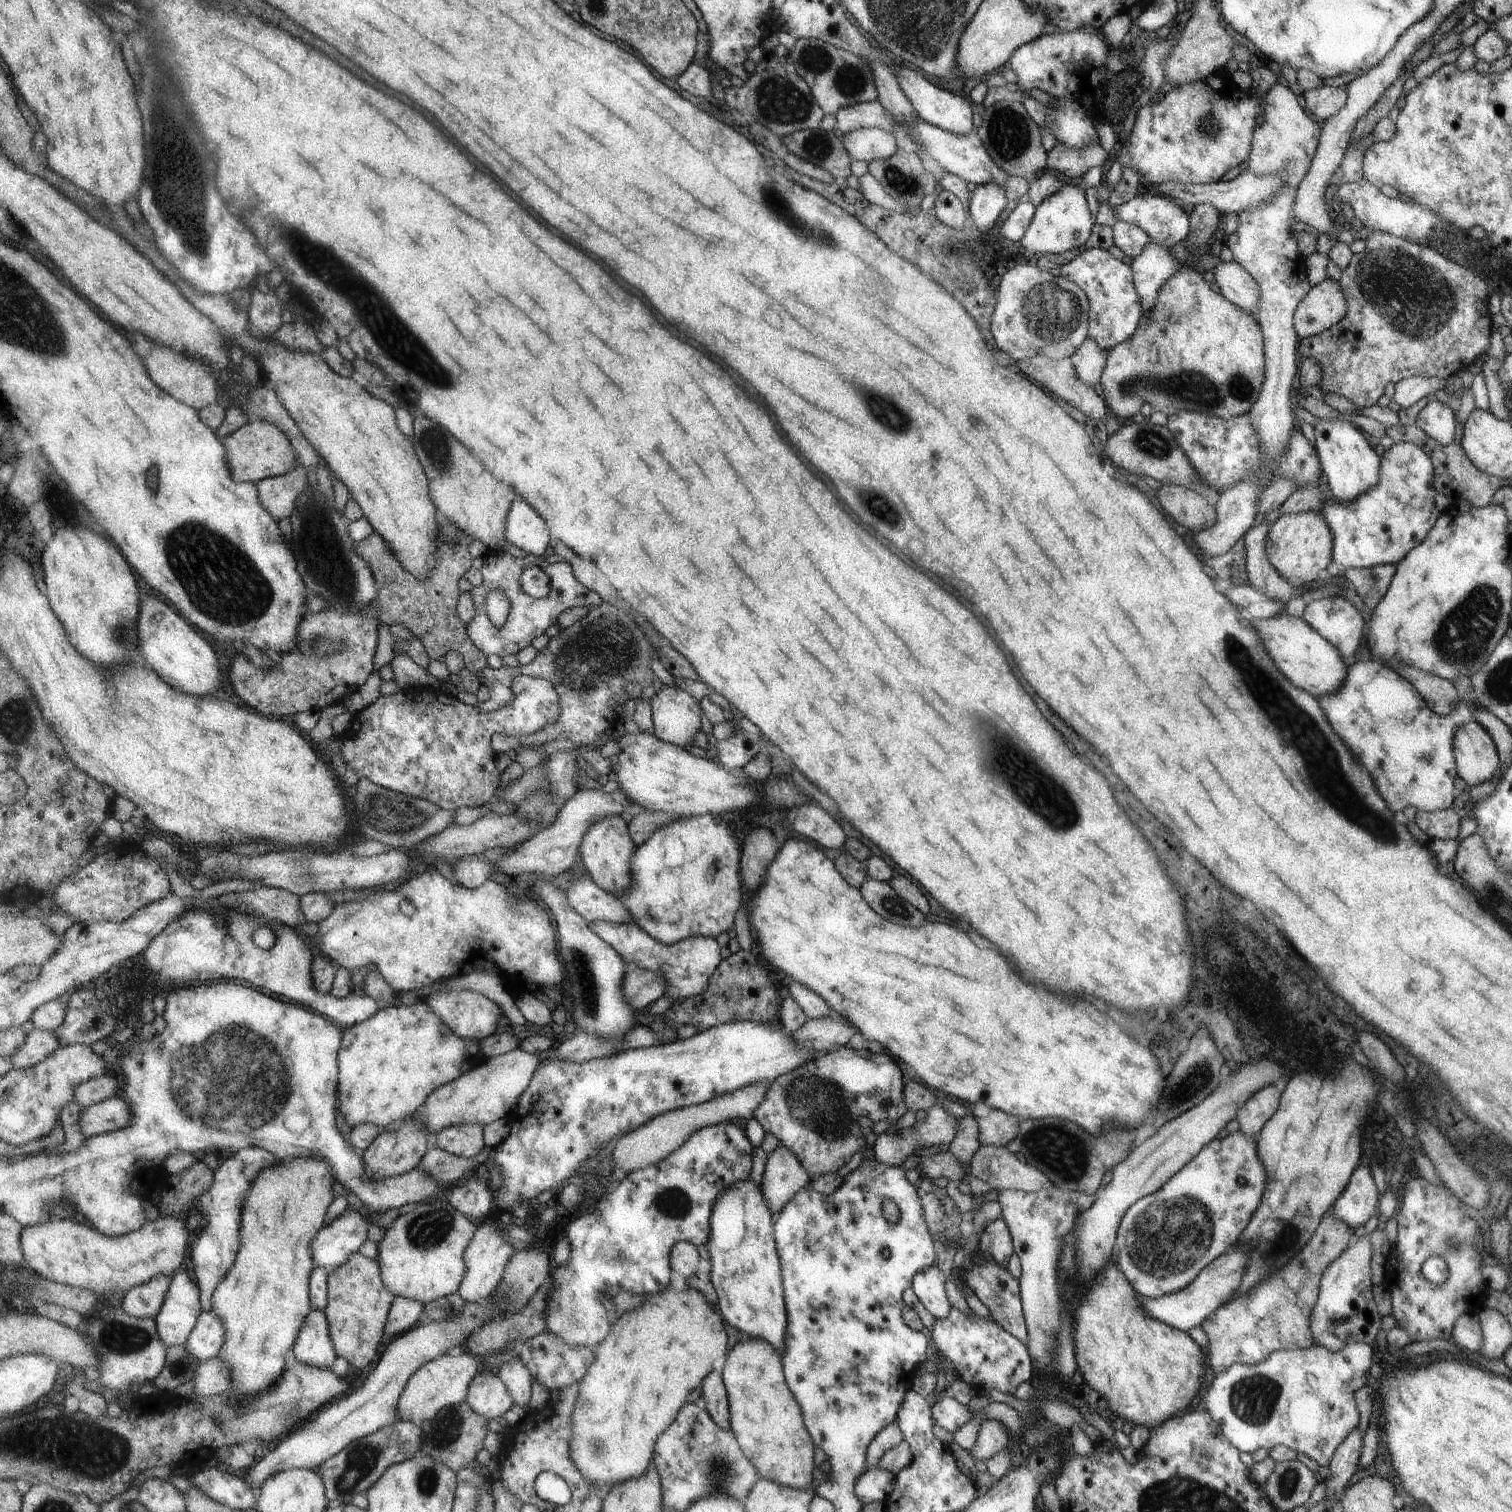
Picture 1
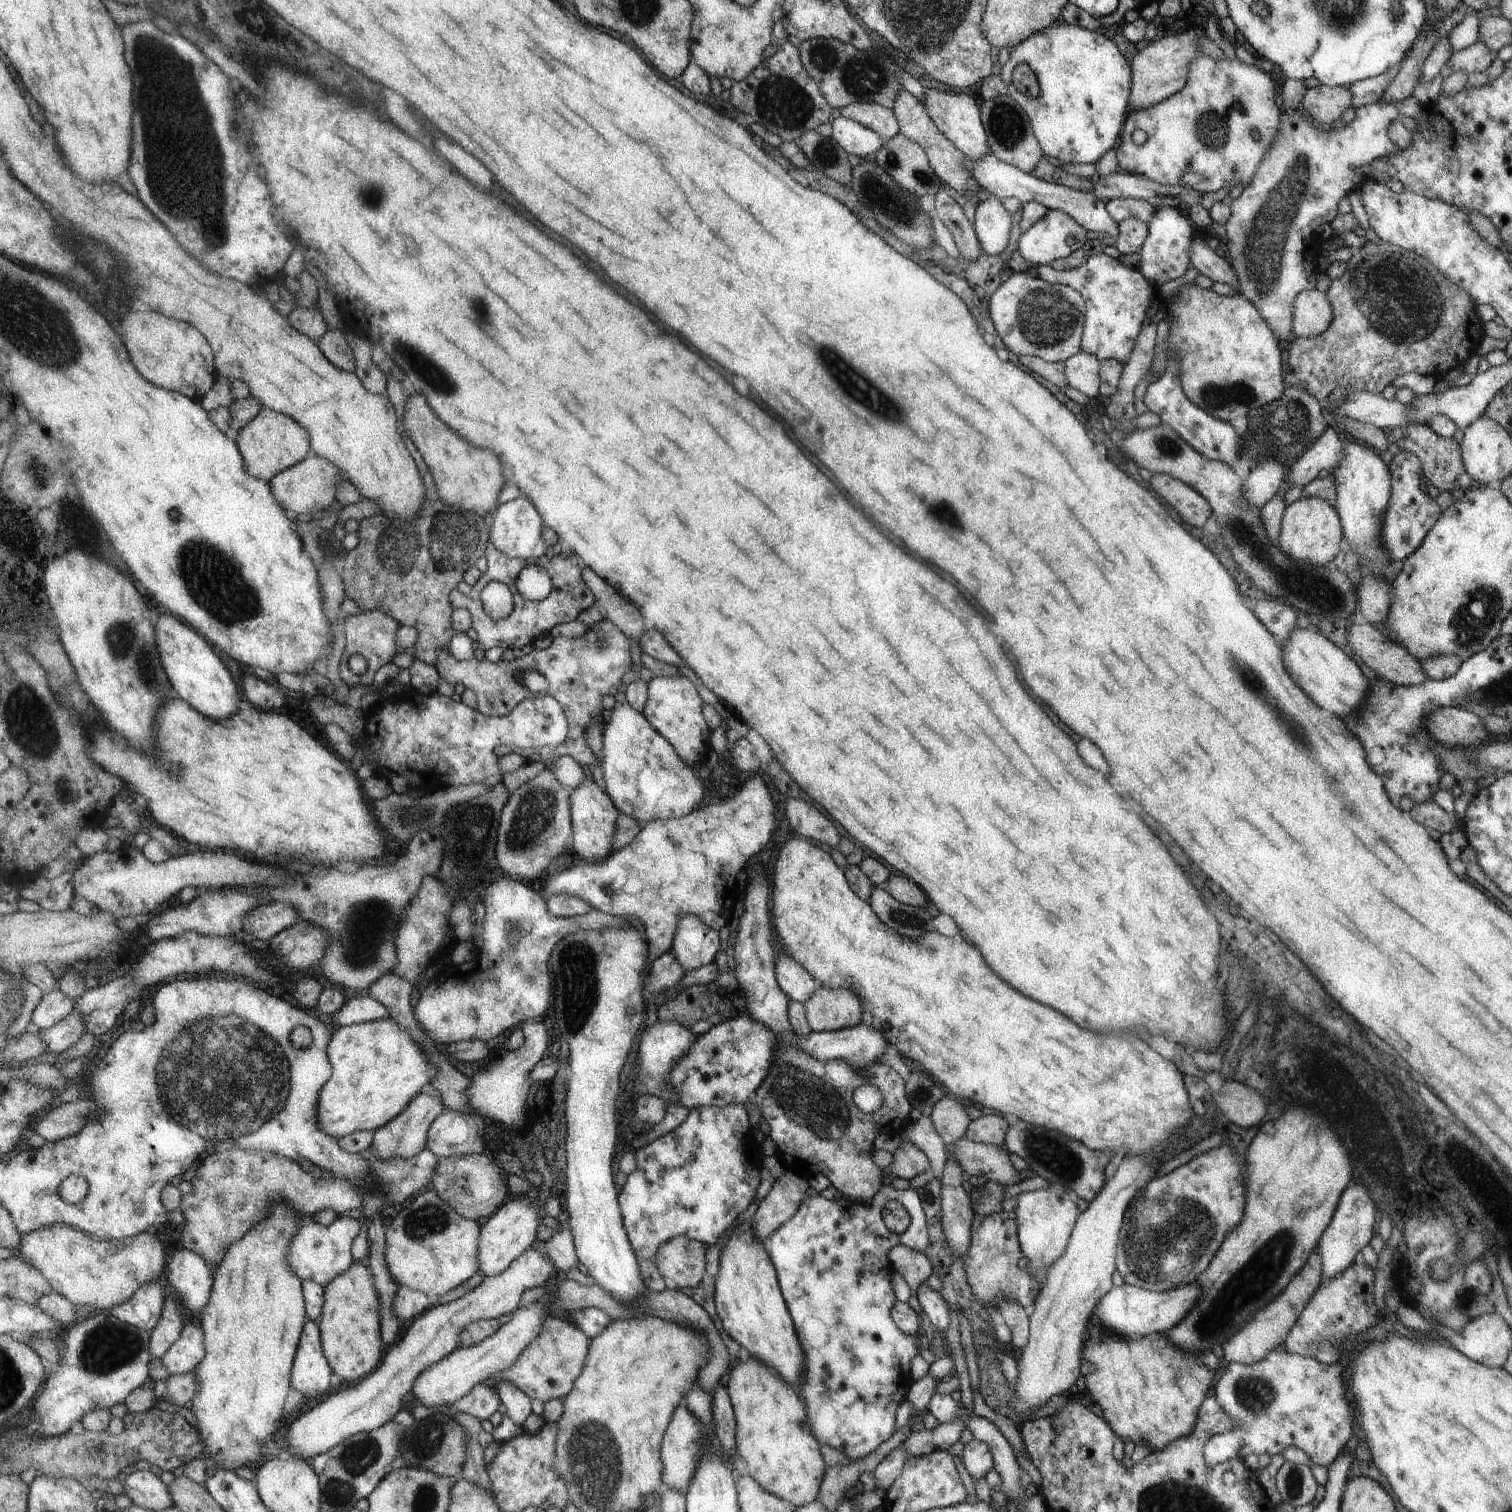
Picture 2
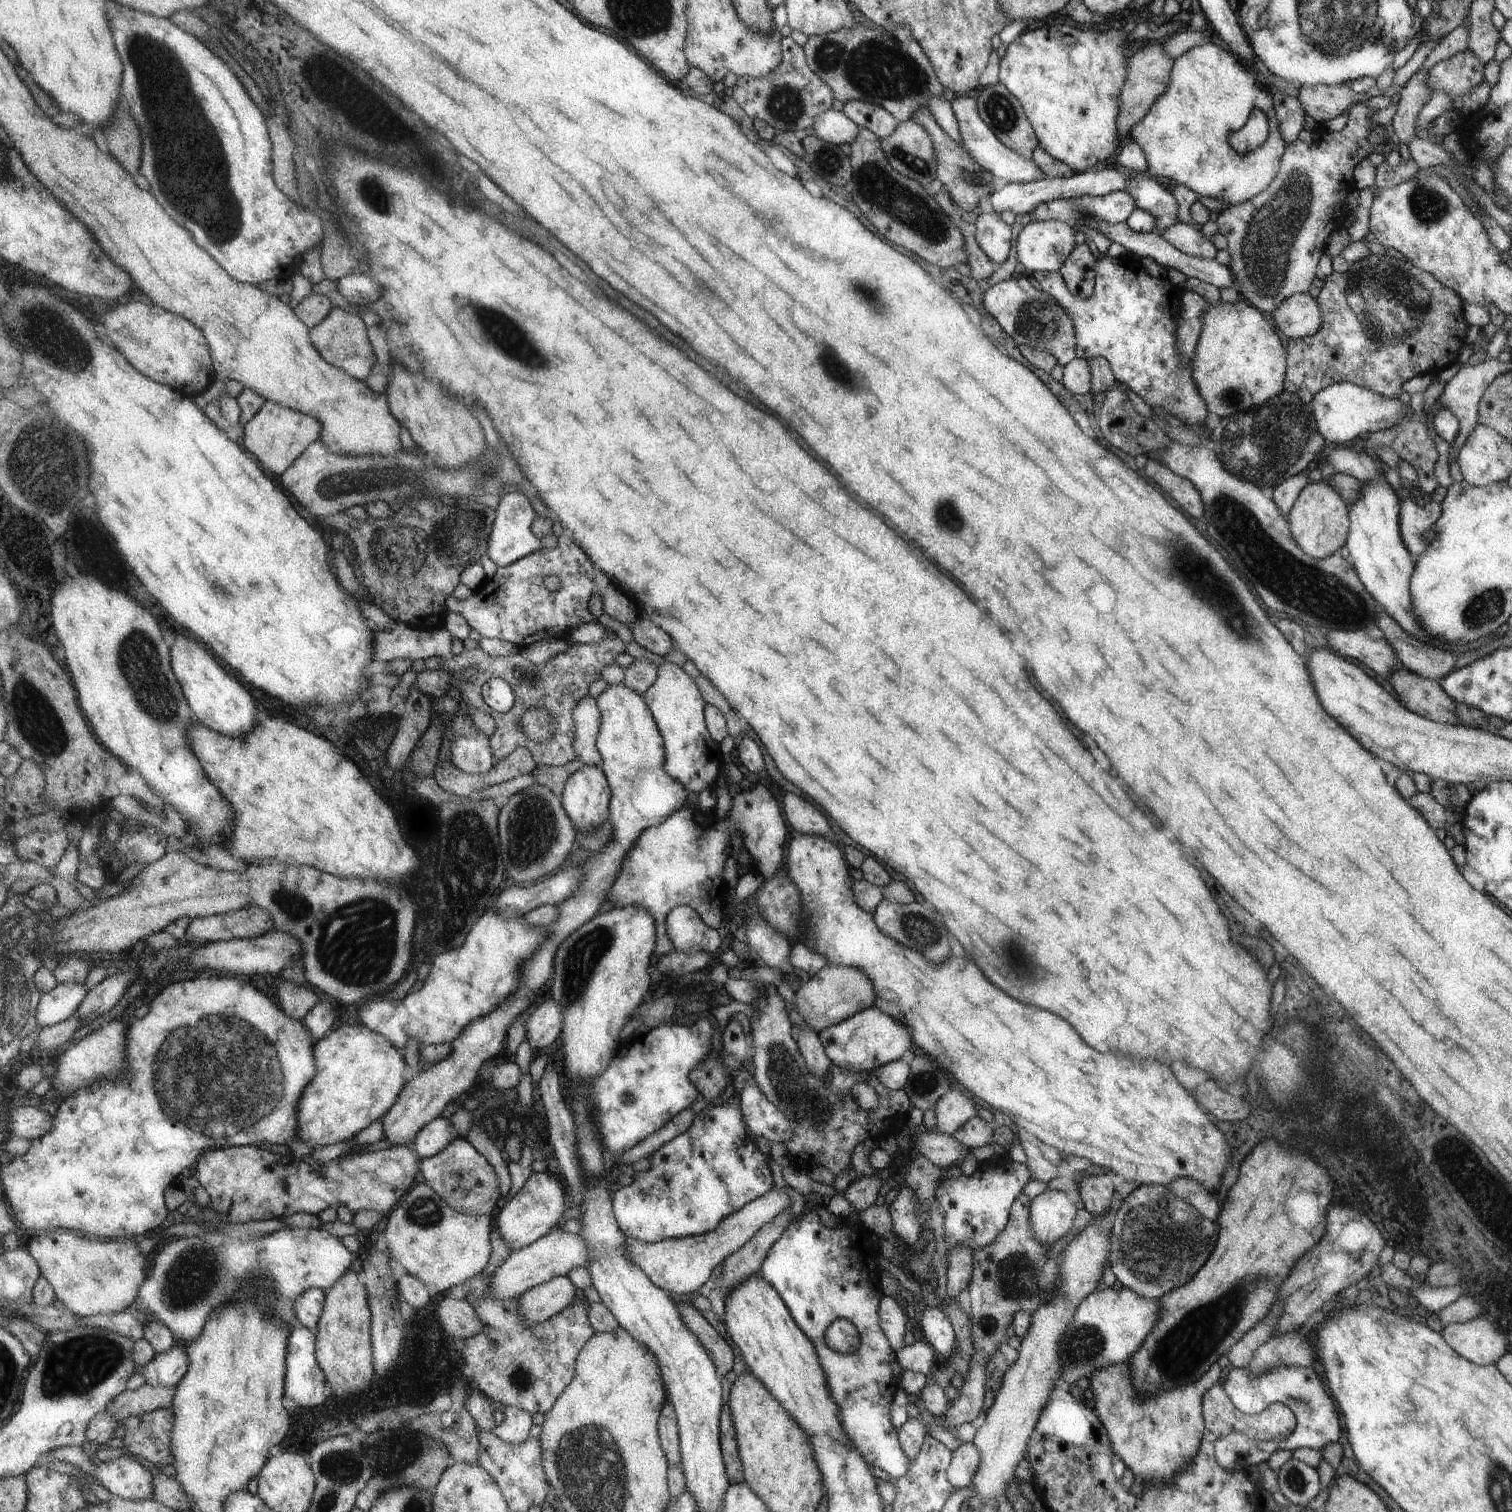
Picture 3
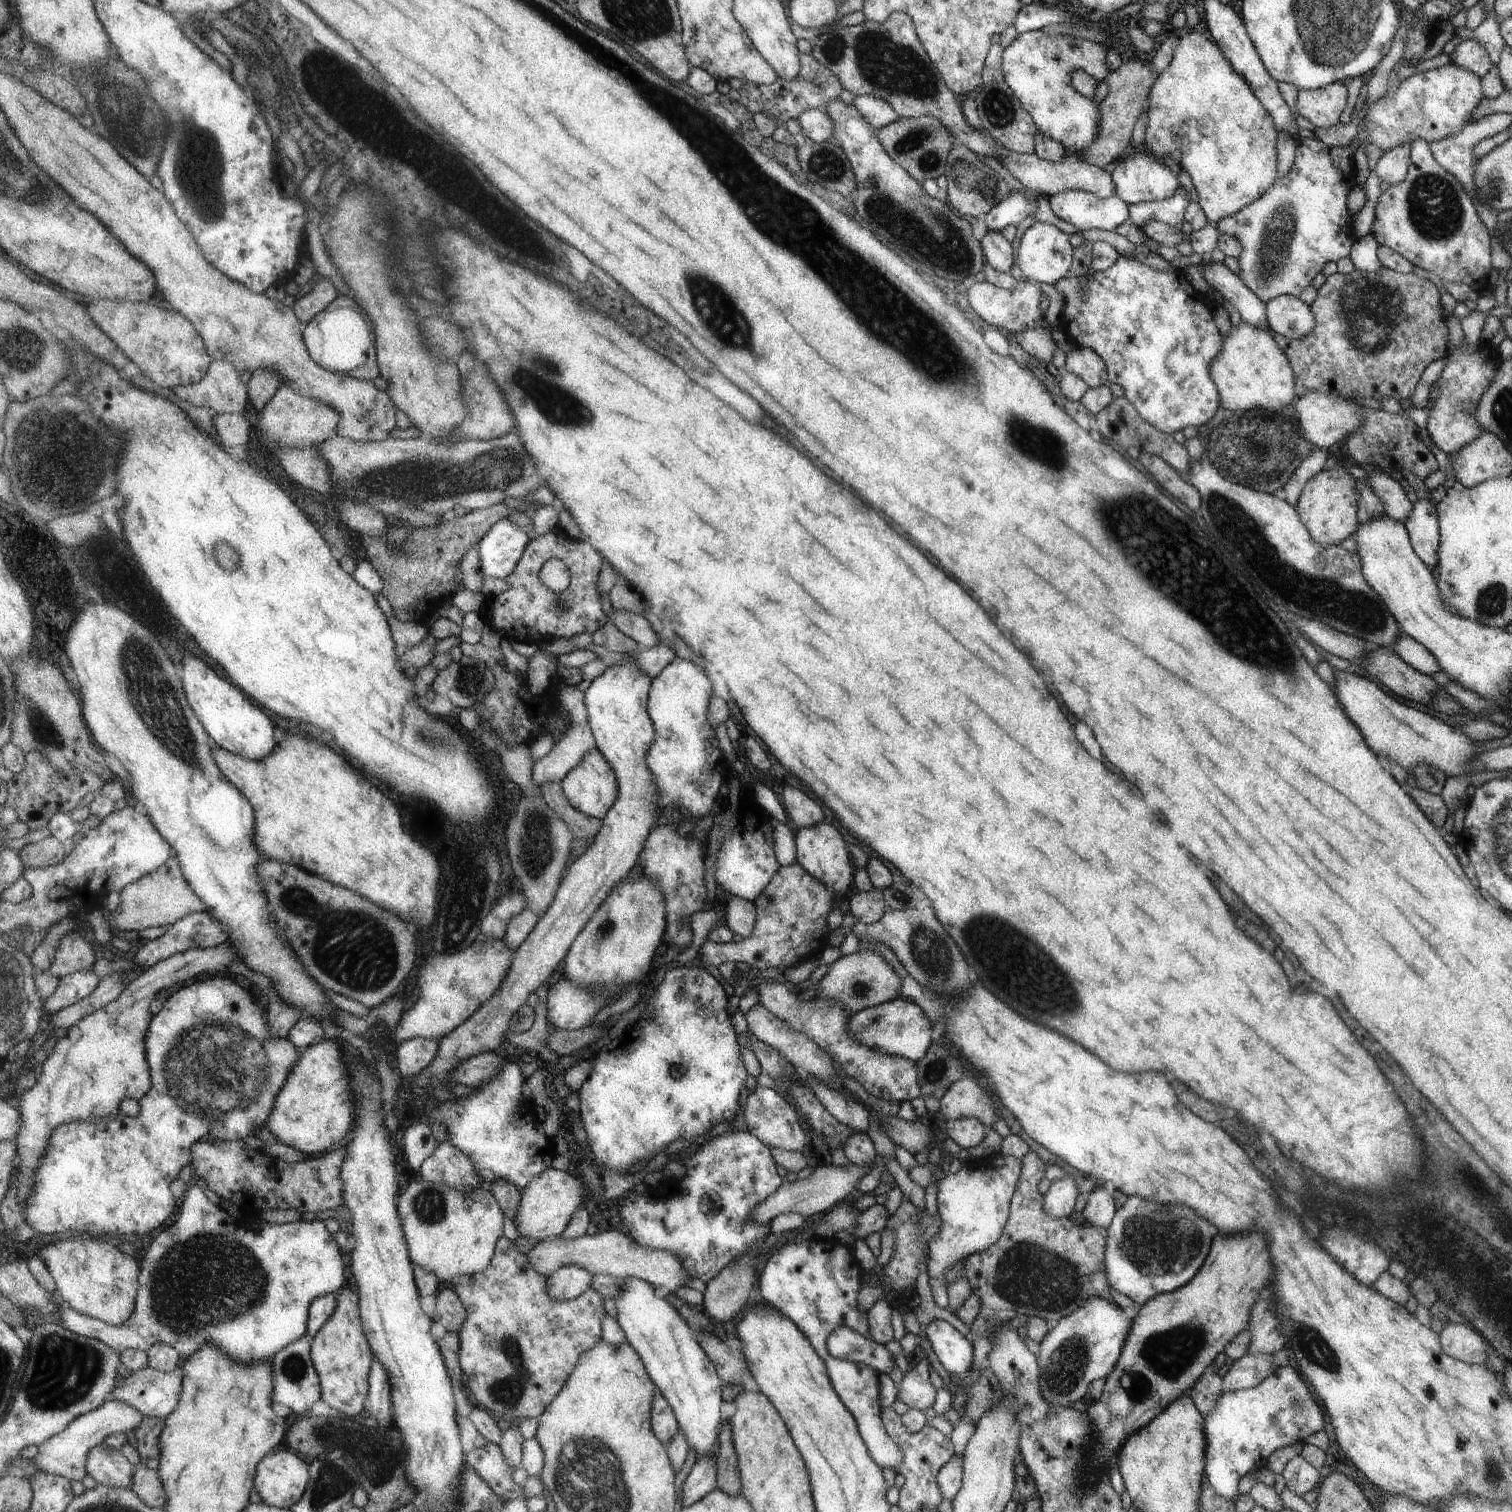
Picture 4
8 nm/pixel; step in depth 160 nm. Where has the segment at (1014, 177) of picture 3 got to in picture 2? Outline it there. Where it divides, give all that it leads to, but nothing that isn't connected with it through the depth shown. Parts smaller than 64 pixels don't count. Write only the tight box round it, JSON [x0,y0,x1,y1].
[922,89,989,162]

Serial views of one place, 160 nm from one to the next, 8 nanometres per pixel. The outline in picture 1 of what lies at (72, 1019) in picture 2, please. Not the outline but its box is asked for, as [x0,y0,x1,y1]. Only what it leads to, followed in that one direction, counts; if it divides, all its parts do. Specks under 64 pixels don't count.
[9,1028,59,1069]

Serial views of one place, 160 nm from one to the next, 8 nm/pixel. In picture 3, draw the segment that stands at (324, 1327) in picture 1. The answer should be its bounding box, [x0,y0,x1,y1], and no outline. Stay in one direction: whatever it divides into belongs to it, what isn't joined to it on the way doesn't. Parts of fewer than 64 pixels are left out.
[285,1324,328,1408]

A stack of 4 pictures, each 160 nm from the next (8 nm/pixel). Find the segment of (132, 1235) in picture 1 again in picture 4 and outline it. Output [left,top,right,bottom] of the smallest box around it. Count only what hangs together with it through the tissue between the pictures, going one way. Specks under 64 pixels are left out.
[37,1235,142,1325]

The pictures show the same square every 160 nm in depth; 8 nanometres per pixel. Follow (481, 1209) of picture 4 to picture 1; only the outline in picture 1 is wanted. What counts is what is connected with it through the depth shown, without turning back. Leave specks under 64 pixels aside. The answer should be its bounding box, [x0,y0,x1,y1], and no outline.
[378,1198,478,1304]

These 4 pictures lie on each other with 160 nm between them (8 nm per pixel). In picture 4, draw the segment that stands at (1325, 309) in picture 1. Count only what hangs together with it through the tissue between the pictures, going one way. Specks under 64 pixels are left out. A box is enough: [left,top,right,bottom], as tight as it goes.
[1265,295,1314,339]

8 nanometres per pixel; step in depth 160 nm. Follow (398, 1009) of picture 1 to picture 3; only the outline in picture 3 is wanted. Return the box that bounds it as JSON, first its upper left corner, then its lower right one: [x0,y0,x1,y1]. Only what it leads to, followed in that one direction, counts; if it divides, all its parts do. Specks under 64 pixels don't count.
[296,1023,412,1150]

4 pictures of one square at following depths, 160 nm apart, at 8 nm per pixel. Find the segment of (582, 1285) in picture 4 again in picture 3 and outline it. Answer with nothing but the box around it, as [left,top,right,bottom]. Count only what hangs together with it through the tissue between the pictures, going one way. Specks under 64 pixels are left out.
[520,1275,580,1325]

